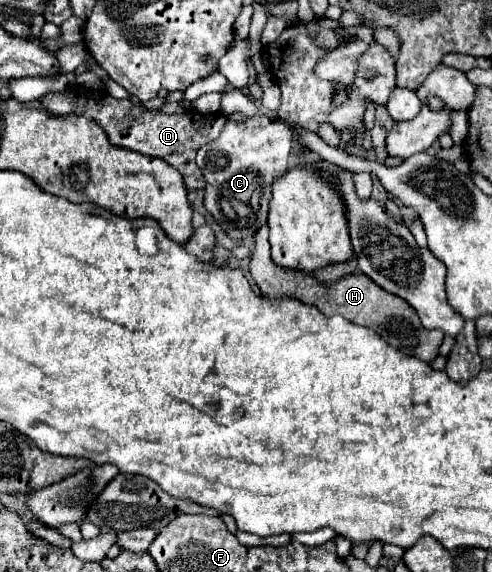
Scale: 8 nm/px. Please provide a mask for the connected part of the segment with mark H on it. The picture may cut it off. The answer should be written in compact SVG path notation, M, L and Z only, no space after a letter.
M262 226L256 232L256 246L254 246L254 254L252 254L252 260L250 260L250 274L252 274L254 282L258 284L258 288L262 290L262 294L268 294L270 298L292 294L294 298L302 300L304 304L316 306L324 316L340 314L340 316L352 320L354 324L372 328L390 346L398 348L400 352L404 352L408 356L420 358L424 362L430 362L438 356L438 346L442 344L444 334L440 330L424 330L422 324L420 324L418 314L414 312L412 306L408 306L408 302L402 302L402 298L382 290L380 286L374 286L374 282L370 282L370 278L366 278L366 274L360 274L360 272L346 274L340 280L332 282L330 286L324 286L320 280L316 280L308 272L280 268L272 260L272 254L270 254L268 226Z

